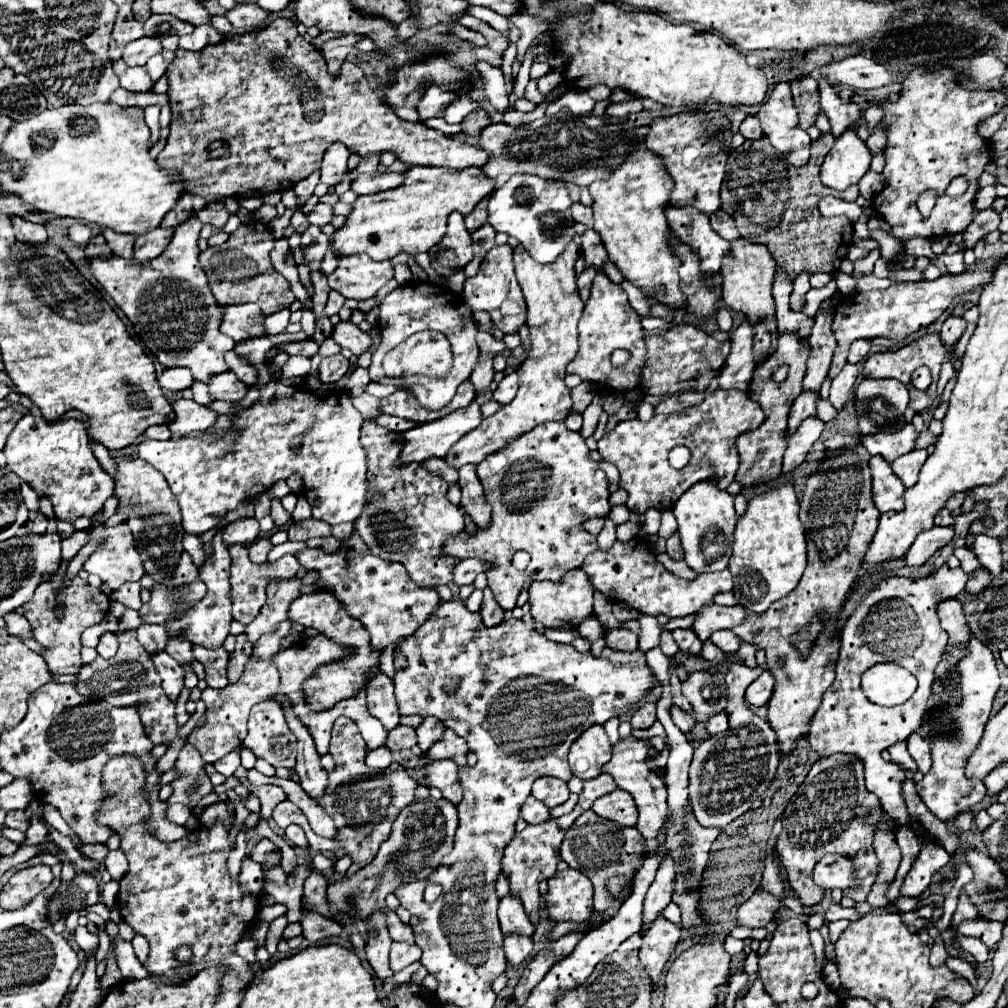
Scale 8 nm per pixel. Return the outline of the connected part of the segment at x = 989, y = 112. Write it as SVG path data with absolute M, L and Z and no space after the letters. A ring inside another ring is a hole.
M917 66L903 80L903 90L897 100L881 102L885 112L879 122L887 132L885 148L885 188L875 194L875 212L891 224L891 234L901 240L915 236L935 238L953 232L963 232L973 220L973 200L979 190L977 178L993 160L993 148L977 128L979 122L1001 112L1007 96L1001 90L967 90L957 80L951 66ZM955 176L965 176L969 190L959 198L947 198L945 188ZM927 192L937 192L937 204L925 220L917 210L917 198Z

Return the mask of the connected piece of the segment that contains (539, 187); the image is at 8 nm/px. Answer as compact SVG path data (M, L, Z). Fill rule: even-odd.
M513 174L507 180L505 186L497 188L491 194L487 222L497 232L505 232L505 234L517 238L531 252L531 256L537 262L549 264L549 262L553 262L557 258L557 254L561 254L567 248L567 244L547 244L547 226L541 222L541 216L547 214L547 212L535 210L537 202L543 202L543 200L547 200L551 196L567 196L567 190L565 190L563 182L559 182L559 180L543 180L543 178L531 176L531 174Z

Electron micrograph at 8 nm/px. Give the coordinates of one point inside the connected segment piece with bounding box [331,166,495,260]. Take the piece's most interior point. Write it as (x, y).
(411, 218)

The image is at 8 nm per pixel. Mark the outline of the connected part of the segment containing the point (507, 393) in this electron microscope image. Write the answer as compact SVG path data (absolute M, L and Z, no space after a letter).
M509 372L509 374L499 382L497 390L493 392L493 400L501 402L501 404L507 404L509 400L515 398L517 388L519 388L519 374L517 374L517 372Z

